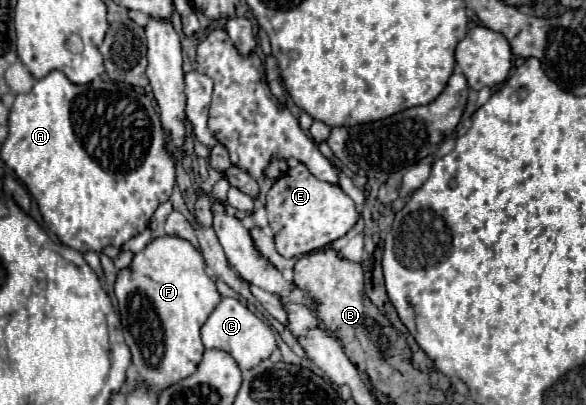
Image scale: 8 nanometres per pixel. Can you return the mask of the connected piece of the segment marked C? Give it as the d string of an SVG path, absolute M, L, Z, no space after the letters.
M222 298L218 302L218 306L212 310L212 314L202 326L202 342L206 348L222 348L230 352L230 356L234 356L234 360L242 370L258 366L262 360L270 358L272 350L276 348L276 338L272 328L236 298Z

